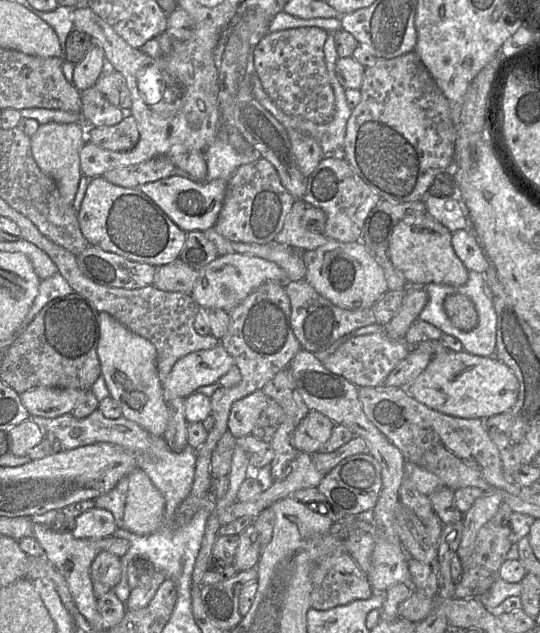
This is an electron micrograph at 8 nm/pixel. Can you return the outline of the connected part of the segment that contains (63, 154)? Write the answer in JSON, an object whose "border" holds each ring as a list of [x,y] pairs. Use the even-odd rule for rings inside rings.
{"border":[[[83,122],[68,124],[40,124],[37,131],[30,137],[30,147],[38,167],[51,177],[59,190],[63,203],[73,206],[82,172],[80,169],[79,153],[86,142],[87,127]]]}

